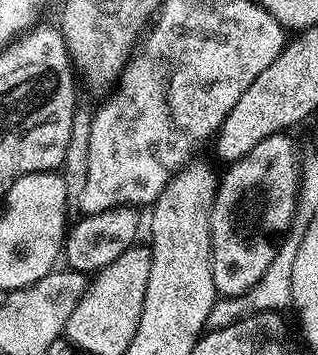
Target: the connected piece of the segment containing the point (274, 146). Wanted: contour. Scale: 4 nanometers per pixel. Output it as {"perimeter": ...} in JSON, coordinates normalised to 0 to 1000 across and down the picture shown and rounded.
{"perimeter":[[[899,375],[805,403],[780,437],[733,456],[682,513],[660,597],[660,727],[673,811],[698,837],[780,820],[855,752],[874,693],[925,628],[950,530],[943,439]]]}

